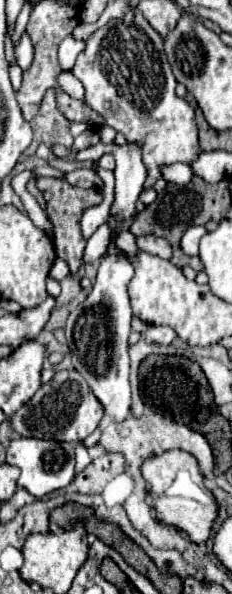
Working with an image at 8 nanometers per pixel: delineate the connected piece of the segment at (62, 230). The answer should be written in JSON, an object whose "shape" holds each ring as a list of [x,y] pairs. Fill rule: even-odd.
{"shape":[[[38,178],[38,188],[42,190],[46,198],[46,214],[50,216],[50,222],[54,226],[54,244],[56,244],[56,254],[64,262],[68,262],[70,272],[78,272],[78,268],[84,264],[82,254],[86,248],[86,240],[80,232],[80,218],[86,208],[92,208],[102,202],[102,194],[96,188],[78,188],[68,184],[66,180],[56,180],[56,178]]]}

